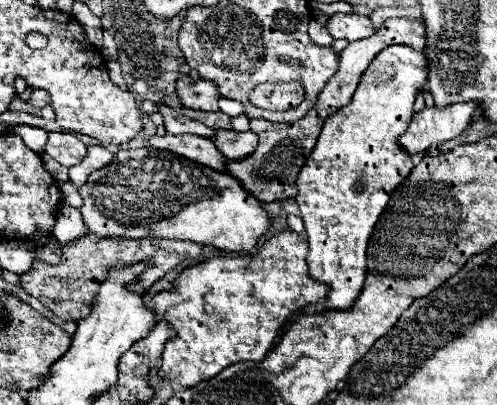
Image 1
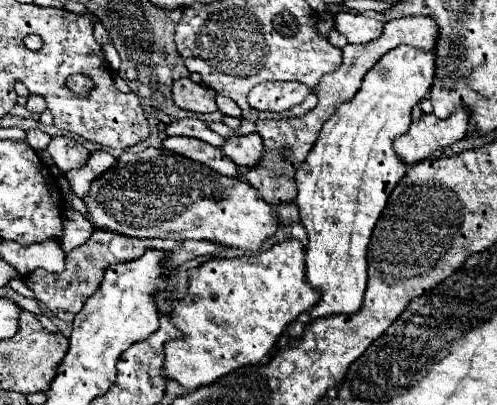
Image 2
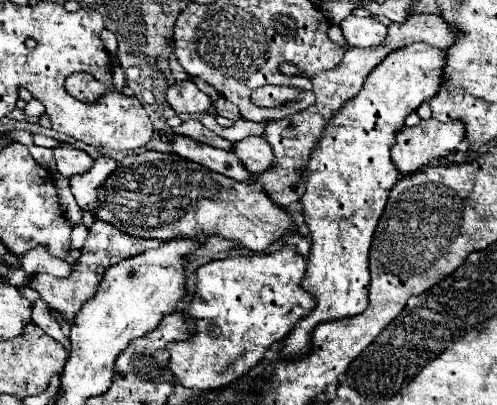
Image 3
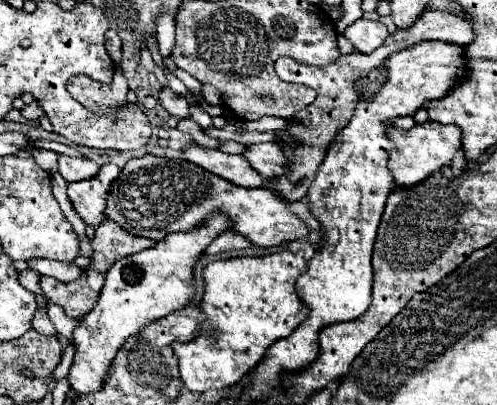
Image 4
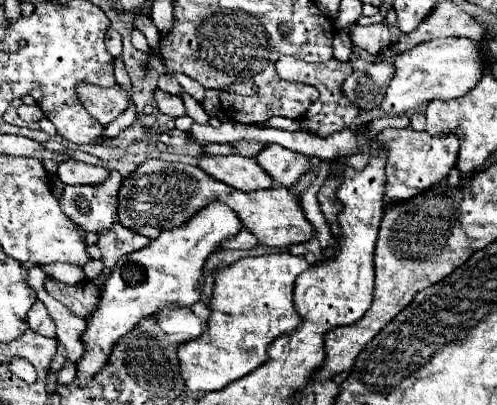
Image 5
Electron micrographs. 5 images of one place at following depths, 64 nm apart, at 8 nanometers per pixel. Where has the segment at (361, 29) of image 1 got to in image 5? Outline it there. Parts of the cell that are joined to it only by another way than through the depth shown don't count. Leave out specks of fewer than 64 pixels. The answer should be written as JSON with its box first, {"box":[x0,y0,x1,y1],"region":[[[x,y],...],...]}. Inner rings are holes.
{"box":[352,24,390,56],"region":[[[372,24],[372,26],[354,26],[352,32],[352,42],[366,50],[368,54],[378,56],[380,52],[384,52],[386,48],[390,48],[390,30],[388,24]]]}

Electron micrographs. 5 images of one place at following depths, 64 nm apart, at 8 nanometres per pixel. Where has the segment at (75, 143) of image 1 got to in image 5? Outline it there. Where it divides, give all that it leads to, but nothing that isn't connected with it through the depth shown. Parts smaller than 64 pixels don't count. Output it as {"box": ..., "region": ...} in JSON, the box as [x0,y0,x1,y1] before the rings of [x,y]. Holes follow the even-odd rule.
{"box":[58,160,108,184],"region":[[[68,160],[58,166],[58,178],[64,184],[102,184],[108,180],[108,170],[100,166],[90,166],[78,160]]]}

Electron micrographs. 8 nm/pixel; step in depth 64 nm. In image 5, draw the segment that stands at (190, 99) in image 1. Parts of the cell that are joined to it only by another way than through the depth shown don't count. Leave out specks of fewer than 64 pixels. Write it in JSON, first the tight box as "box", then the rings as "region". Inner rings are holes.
{"box":[154,90,186,118],"region":[[[154,90],[154,98],[156,98],[156,106],[162,114],[168,114],[172,118],[178,118],[178,116],[184,116],[186,110],[184,110],[184,104],[182,104],[182,98],[178,96],[172,96],[172,94],[166,94],[162,90]]]}

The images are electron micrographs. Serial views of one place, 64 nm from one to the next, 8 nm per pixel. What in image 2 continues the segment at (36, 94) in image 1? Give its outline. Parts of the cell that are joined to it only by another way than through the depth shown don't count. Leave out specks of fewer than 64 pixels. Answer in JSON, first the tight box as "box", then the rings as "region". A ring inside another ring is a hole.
{"box":[26,94,47,114],"region":[[[30,94],[27,99],[26,108],[30,112],[38,112],[40,114],[40,112],[43,112],[47,108],[46,101],[40,95]]]}

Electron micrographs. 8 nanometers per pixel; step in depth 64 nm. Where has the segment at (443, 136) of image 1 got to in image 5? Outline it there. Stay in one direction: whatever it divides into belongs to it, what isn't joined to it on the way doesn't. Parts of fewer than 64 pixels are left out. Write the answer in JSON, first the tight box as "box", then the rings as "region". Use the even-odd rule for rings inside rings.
{"box":[376,128,460,206],"region":[[[386,128],[378,134],[376,140],[380,140],[380,148],[388,150],[386,194],[384,194],[386,206],[408,202],[408,198],[418,196],[420,192],[426,192],[436,184],[442,184],[456,164],[458,146],[460,146],[456,136],[432,138],[426,132],[416,132],[412,128],[400,128],[400,130]]]}

